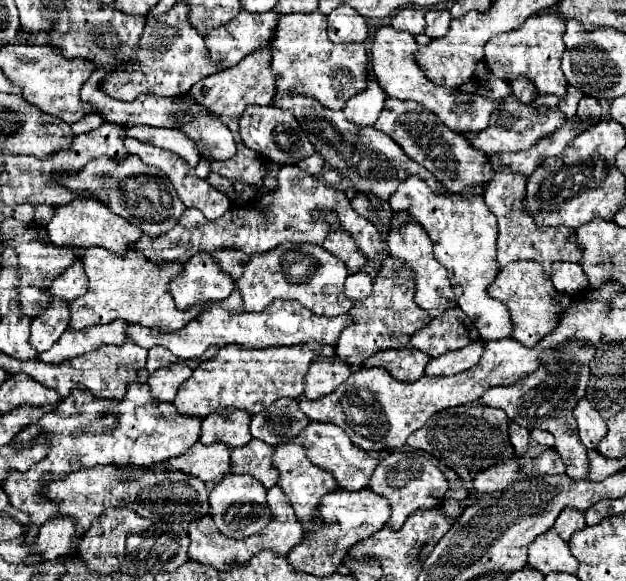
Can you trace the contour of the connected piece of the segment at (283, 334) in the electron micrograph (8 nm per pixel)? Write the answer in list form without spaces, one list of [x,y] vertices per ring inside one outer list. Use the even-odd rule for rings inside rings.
[[[235,290],[229,298],[211,302],[195,320],[191,320],[187,326],[175,332],[163,332],[157,328],[145,328],[139,324],[131,324],[129,338],[139,344],[141,348],[151,346],[167,346],[175,356],[189,360],[199,358],[209,346],[223,348],[227,344],[235,344],[241,348],[267,348],[267,346],[293,346],[299,342],[311,342],[311,340],[325,340],[327,344],[337,344],[339,334],[343,328],[351,324],[351,316],[317,316],[311,314],[307,308],[303,308],[299,302],[293,300],[275,300],[267,310],[263,312],[243,312],[243,302],[239,296],[239,290]]]

